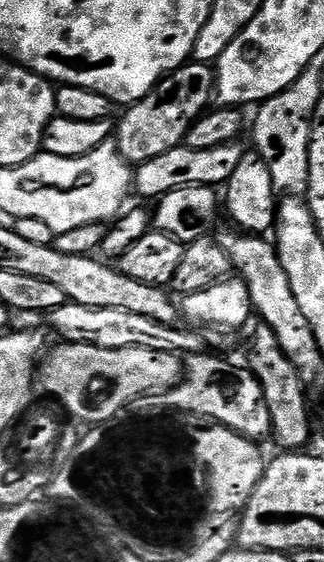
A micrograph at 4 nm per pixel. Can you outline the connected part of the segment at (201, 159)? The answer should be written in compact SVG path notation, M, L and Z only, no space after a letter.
M238 140L230 141L217 147L208 149L194 149L187 144L173 147L173 151L165 151L145 163L141 163L133 173L133 189L143 197L158 199L169 191L177 191L177 187L189 187L190 185L210 185L212 187L226 186L228 179L241 163L245 152L244 146L239 146Z

